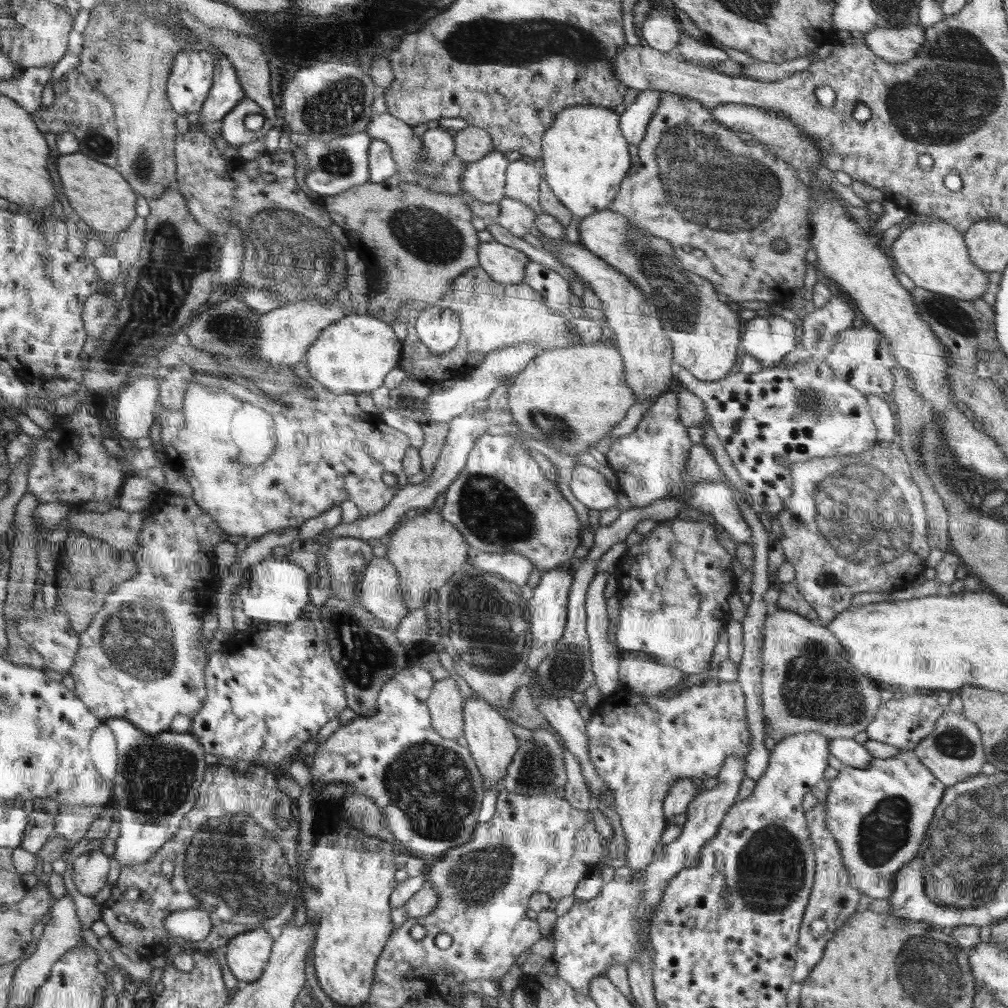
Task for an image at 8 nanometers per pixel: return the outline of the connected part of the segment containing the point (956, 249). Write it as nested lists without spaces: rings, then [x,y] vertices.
[[[943,220],[904,224],[901,234],[888,249],[888,254],[916,287],[930,293],[942,293],[948,297],[972,302],[993,289],[988,274],[970,262],[963,232],[958,232],[954,226]]]

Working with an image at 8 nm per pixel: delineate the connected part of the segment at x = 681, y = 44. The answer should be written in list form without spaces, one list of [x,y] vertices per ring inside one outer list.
[[[682,27],[680,29],[682,29],[682,34],[679,35],[677,46],[680,54],[684,56],[684,60],[688,60],[696,66],[712,69],[716,62],[722,62],[729,58],[729,53],[724,49],[716,48],[703,40],[694,40]]]

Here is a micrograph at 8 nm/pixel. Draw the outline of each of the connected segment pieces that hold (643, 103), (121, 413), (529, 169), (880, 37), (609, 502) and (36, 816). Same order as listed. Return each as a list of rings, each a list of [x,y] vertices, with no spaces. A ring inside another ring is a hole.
[[[643,90],[619,115],[619,127],[628,143],[637,145],[644,138],[646,127],[660,104],[660,97],[659,90]]]
[[[165,369],[157,371],[158,376],[136,378],[124,389],[118,391],[116,402],[116,430],[128,440],[146,438],[154,422],[154,410],[158,400],[159,380],[162,380]]]
[[[522,159],[510,162],[506,171],[505,197],[531,206],[541,214],[539,184],[543,181],[540,170]]]
[[[920,23],[894,27],[878,27],[864,36],[868,48],[886,62],[906,62],[913,59],[924,45],[925,29]]]
[[[586,465],[574,466],[570,480],[572,494],[589,509],[604,510],[617,507],[618,489],[610,487],[606,477]]]
[[[45,808],[33,810],[29,815],[21,846],[24,850],[36,854],[46,841],[54,834],[55,817],[49,815]]]

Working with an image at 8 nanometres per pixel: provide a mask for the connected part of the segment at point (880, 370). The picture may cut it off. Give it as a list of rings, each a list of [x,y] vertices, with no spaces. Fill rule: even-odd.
[[[865,324],[861,328],[852,327],[848,330],[845,330],[844,332],[840,332],[836,335],[835,338],[837,341],[834,343],[833,349],[831,350],[831,353],[825,357],[825,360],[827,363],[832,367],[832,370],[834,371],[835,376],[839,376],[843,380],[846,380],[852,386],[855,390],[860,390],[860,392],[864,393],[866,396],[866,392],[872,392],[872,394],[876,394],[878,398],[882,398],[885,403],[892,404],[893,400],[893,392],[894,392],[894,373],[893,368],[896,366],[896,360],[891,352],[891,344],[890,340],[888,340],[883,334],[880,334],[876,328],[872,327],[870,324]]]

